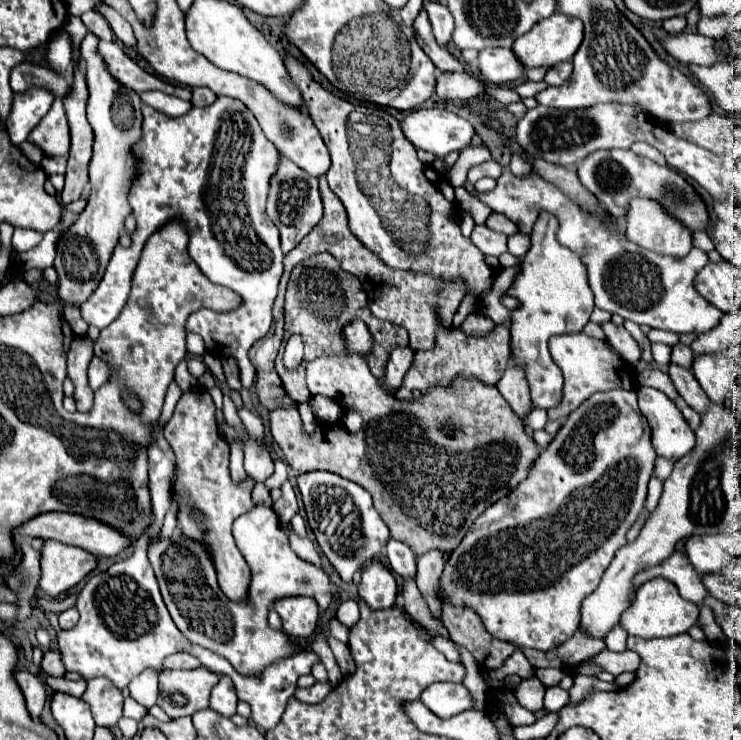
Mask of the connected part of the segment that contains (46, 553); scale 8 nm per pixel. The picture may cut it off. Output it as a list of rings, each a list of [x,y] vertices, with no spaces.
[[[47,540],[41,548],[39,588],[57,598],[61,592],[81,582],[91,570],[95,570],[95,566],[97,558],[87,550],[79,550],[57,540]]]

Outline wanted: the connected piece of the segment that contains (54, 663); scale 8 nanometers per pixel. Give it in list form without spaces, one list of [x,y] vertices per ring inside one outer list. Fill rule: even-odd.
[[[49,650],[49,652],[45,652],[41,668],[43,668],[49,676],[57,676],[57,678],[61,678],[61,676],[65,674],[65,668],[63,668],[63,662],[61,662],[61,654],[59,654],[57,650]]]

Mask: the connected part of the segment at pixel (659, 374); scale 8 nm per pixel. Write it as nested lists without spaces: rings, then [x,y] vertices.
[[[658,369],[645,370],[637,378],[641,386],[649,386],[661,390],[673,401],[679,397],[667,373]]]

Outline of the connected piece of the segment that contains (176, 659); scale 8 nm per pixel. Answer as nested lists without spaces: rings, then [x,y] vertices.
[[[181,652],[181,654],[171,654],[167,658],[167,662],[163,662],[163,666],[165,668],[175,668],[175,670],[185,670],[185,668],[191,670],[191,668],[199,668],[201,662],[199,662],[199,658],[187,654],[187,652]]]

